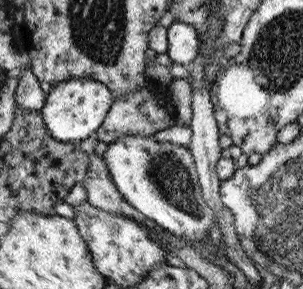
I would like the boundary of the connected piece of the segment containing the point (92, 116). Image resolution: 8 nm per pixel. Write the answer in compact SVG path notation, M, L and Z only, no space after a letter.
M88 77L69 79L52 88L43 109L51 135L64 142L77 142L95 136L114 105L114 94L107 84Z

